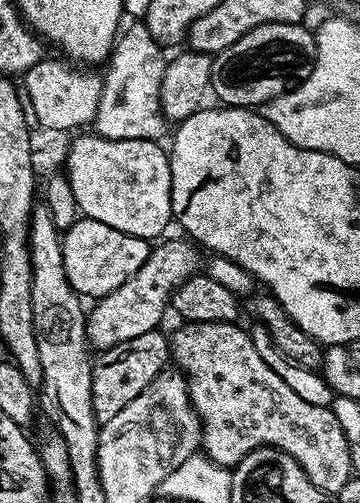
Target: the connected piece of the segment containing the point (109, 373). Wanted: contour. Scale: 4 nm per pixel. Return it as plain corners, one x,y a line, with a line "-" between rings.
159,329
142,332
142,336
134,336
134,340
126,340
122,344
112,346
103,351
95,359
92,368
92,400
96,421
103,424
114,420
134,396
138,396
158,377
170,362
170,342
160,335

